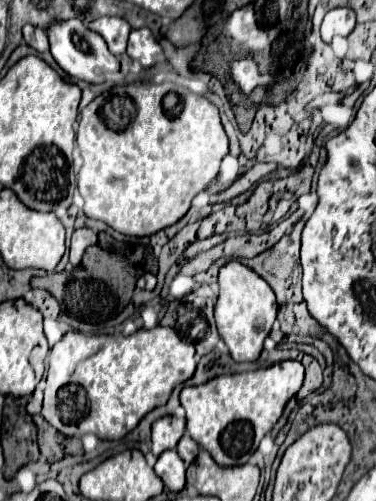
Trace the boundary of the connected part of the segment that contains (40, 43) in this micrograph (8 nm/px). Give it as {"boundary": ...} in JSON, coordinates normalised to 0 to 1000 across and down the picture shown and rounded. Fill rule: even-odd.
{"boundary":[[[74,48],[59,56],[59,72],[80,96],[90,96],[101,104],[128,104],[128,76],[122,76],[117,60]]]}

